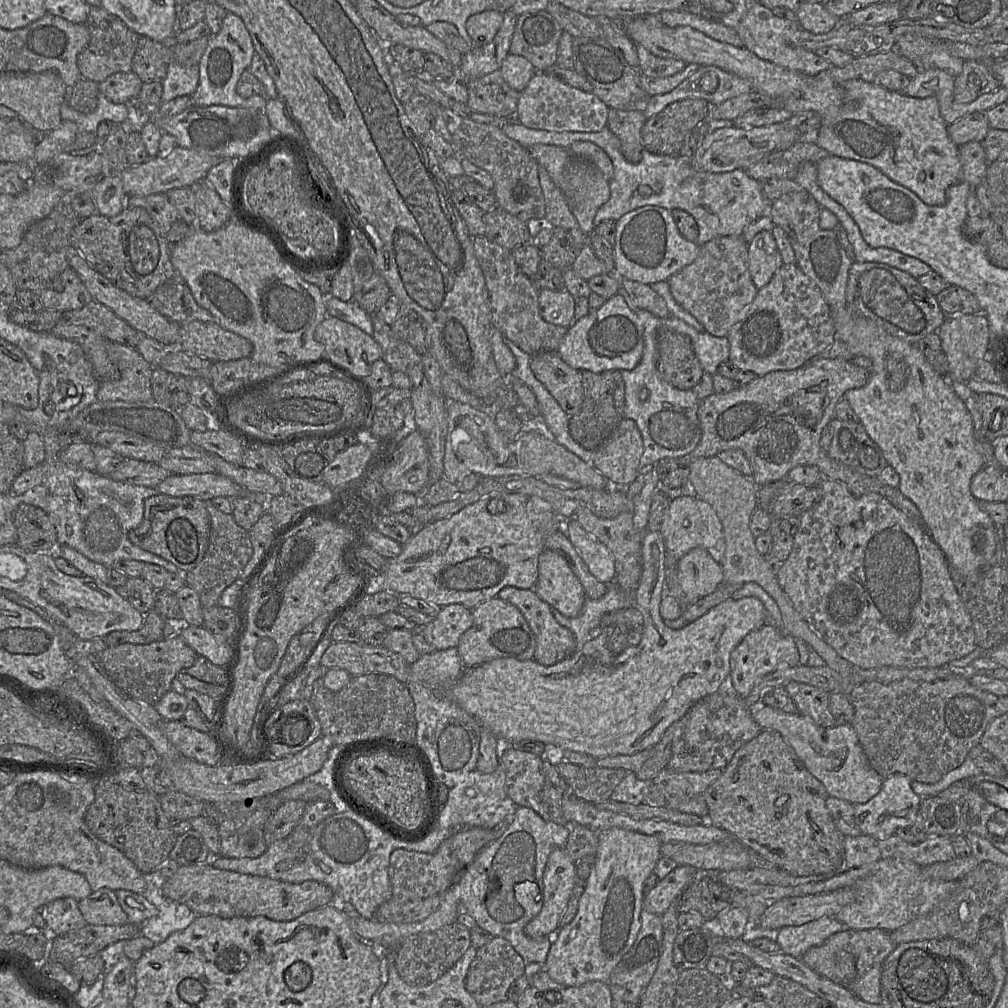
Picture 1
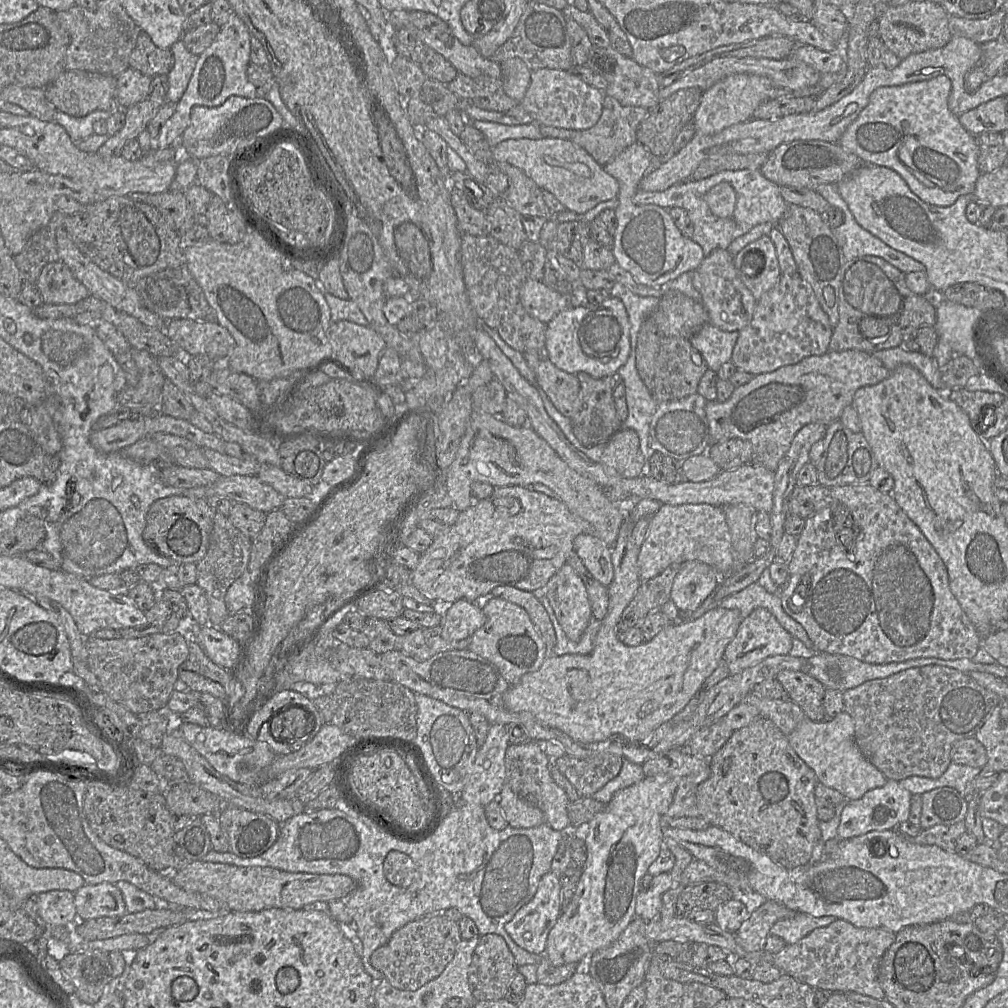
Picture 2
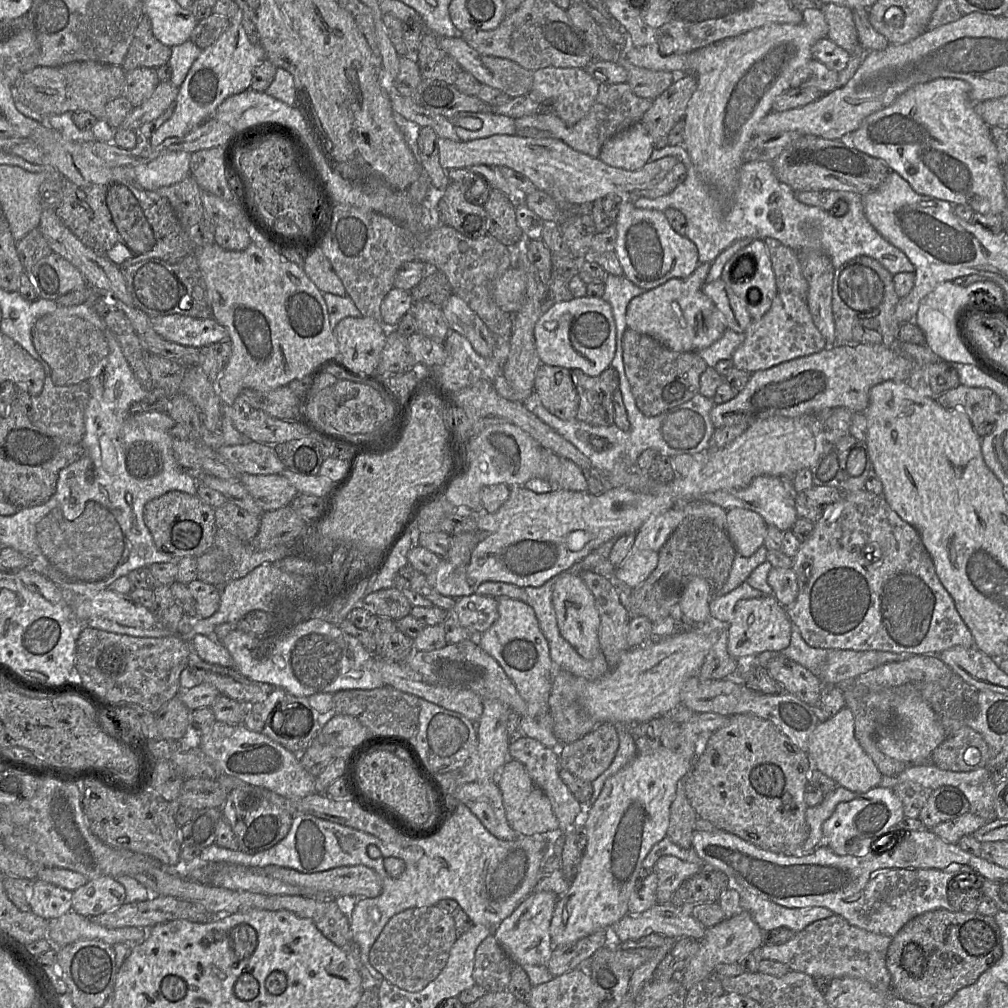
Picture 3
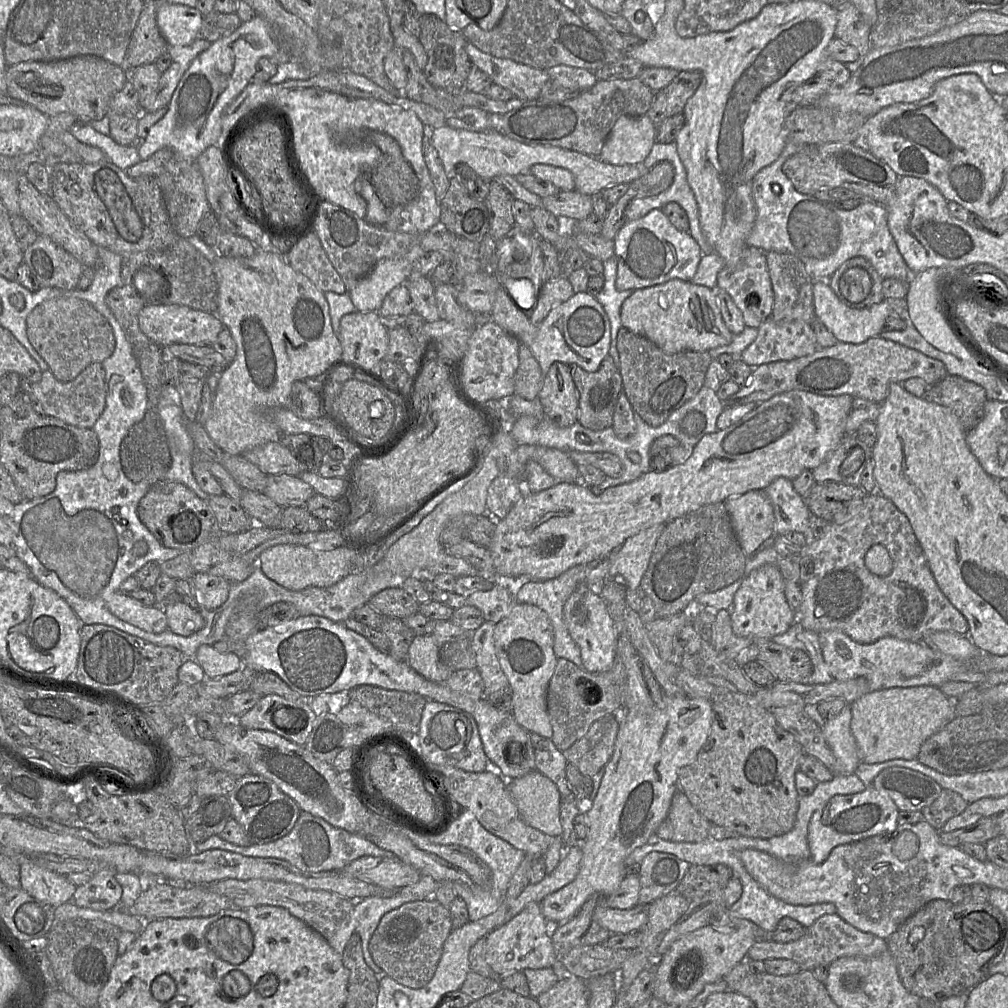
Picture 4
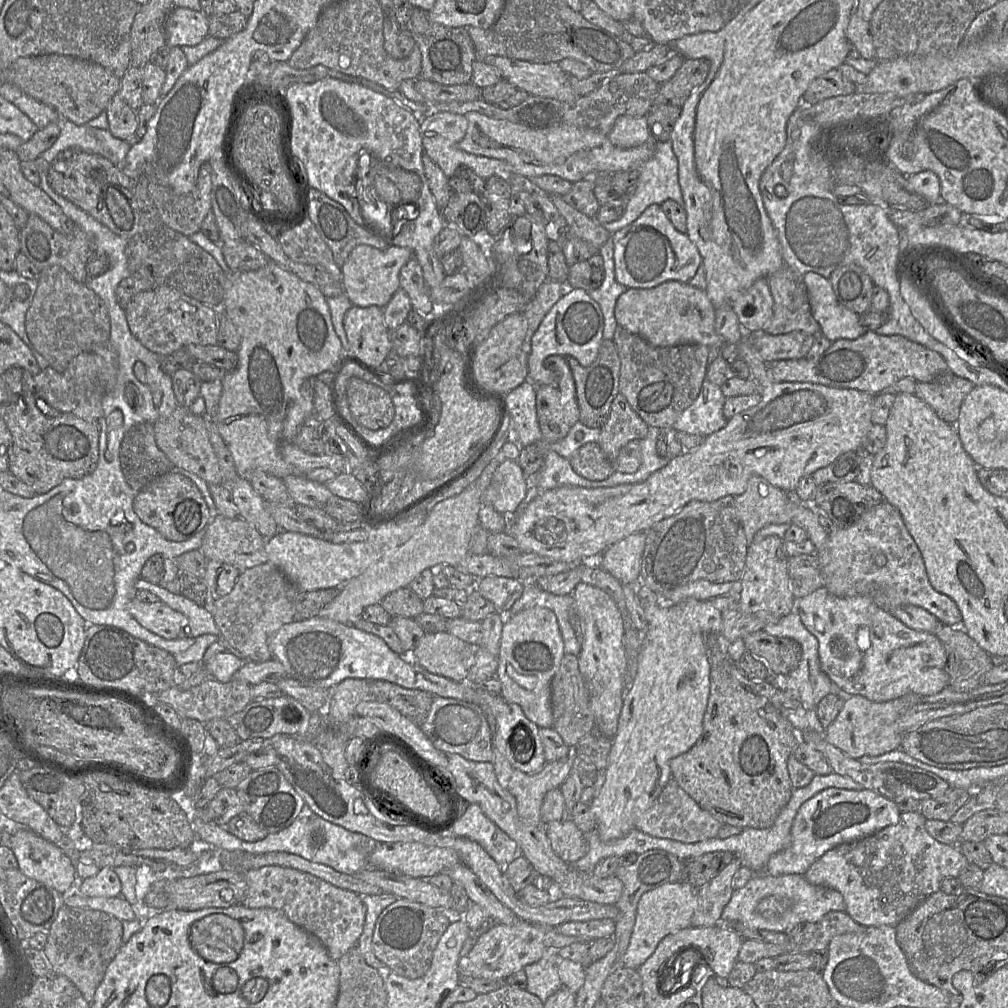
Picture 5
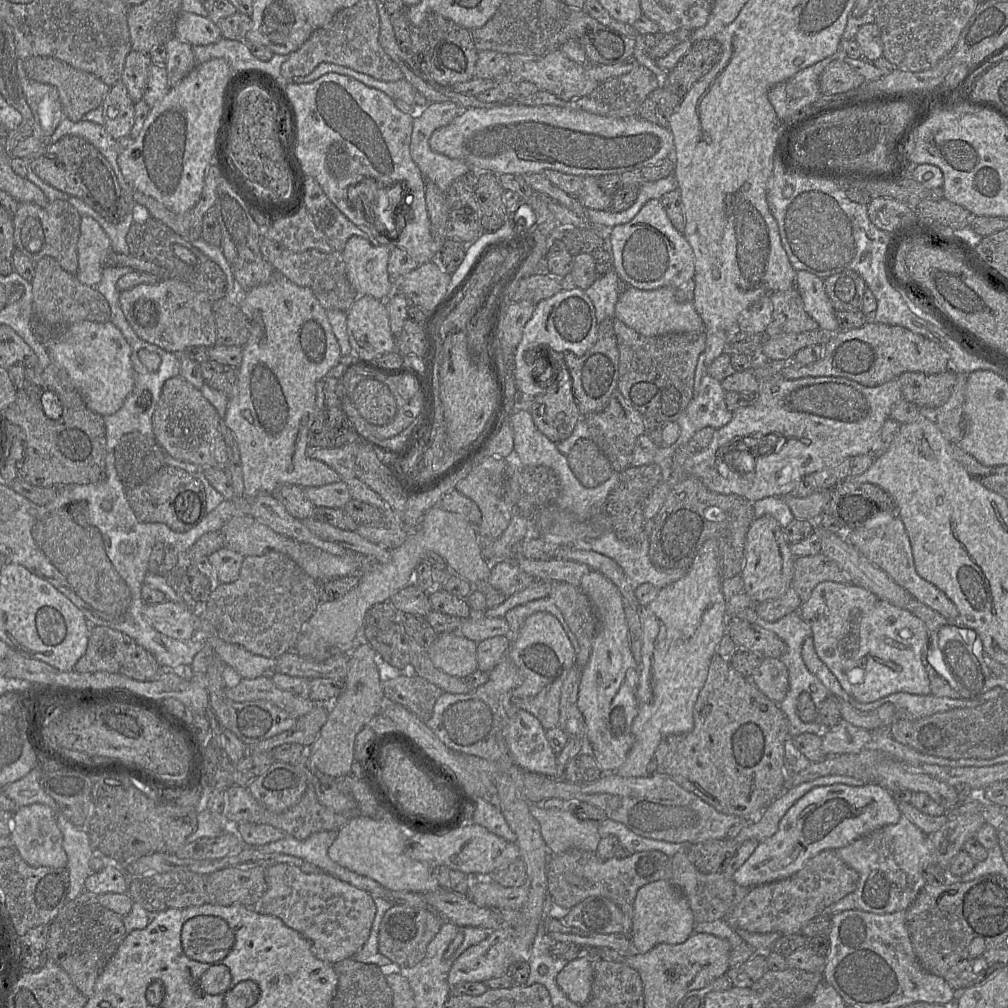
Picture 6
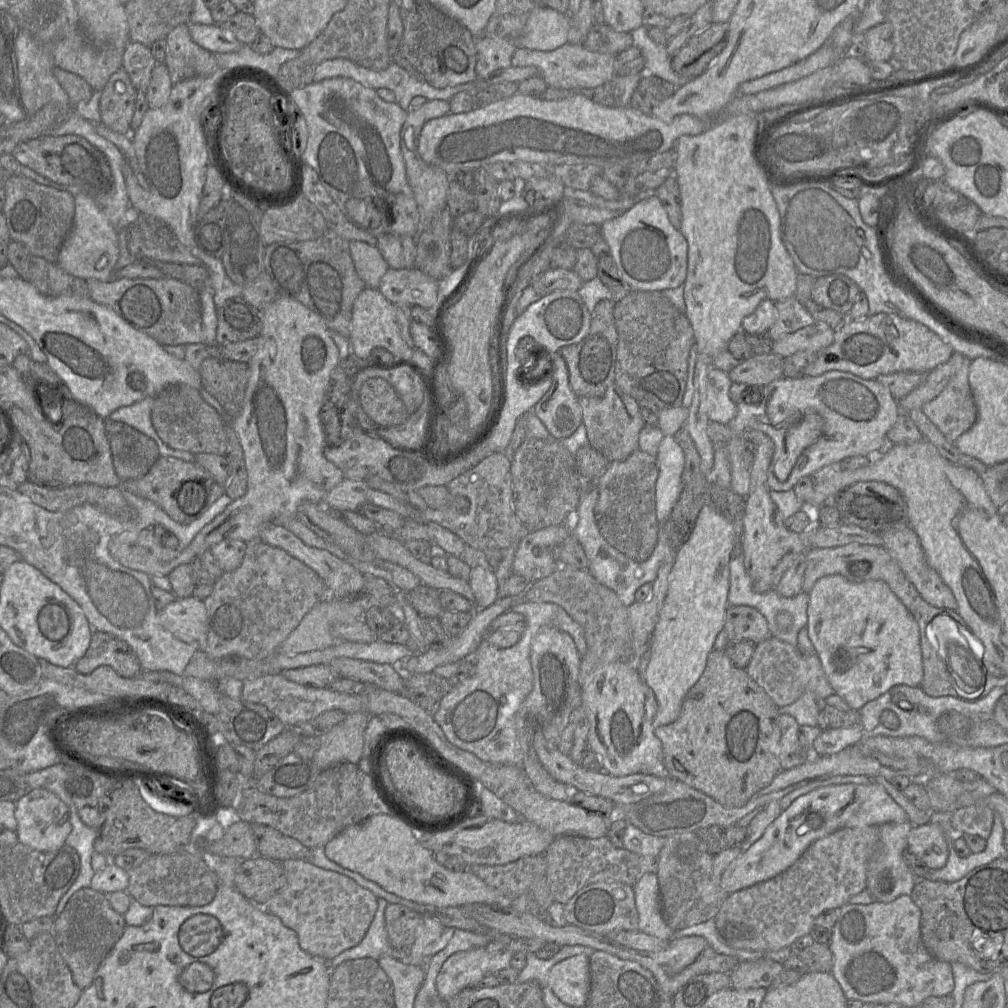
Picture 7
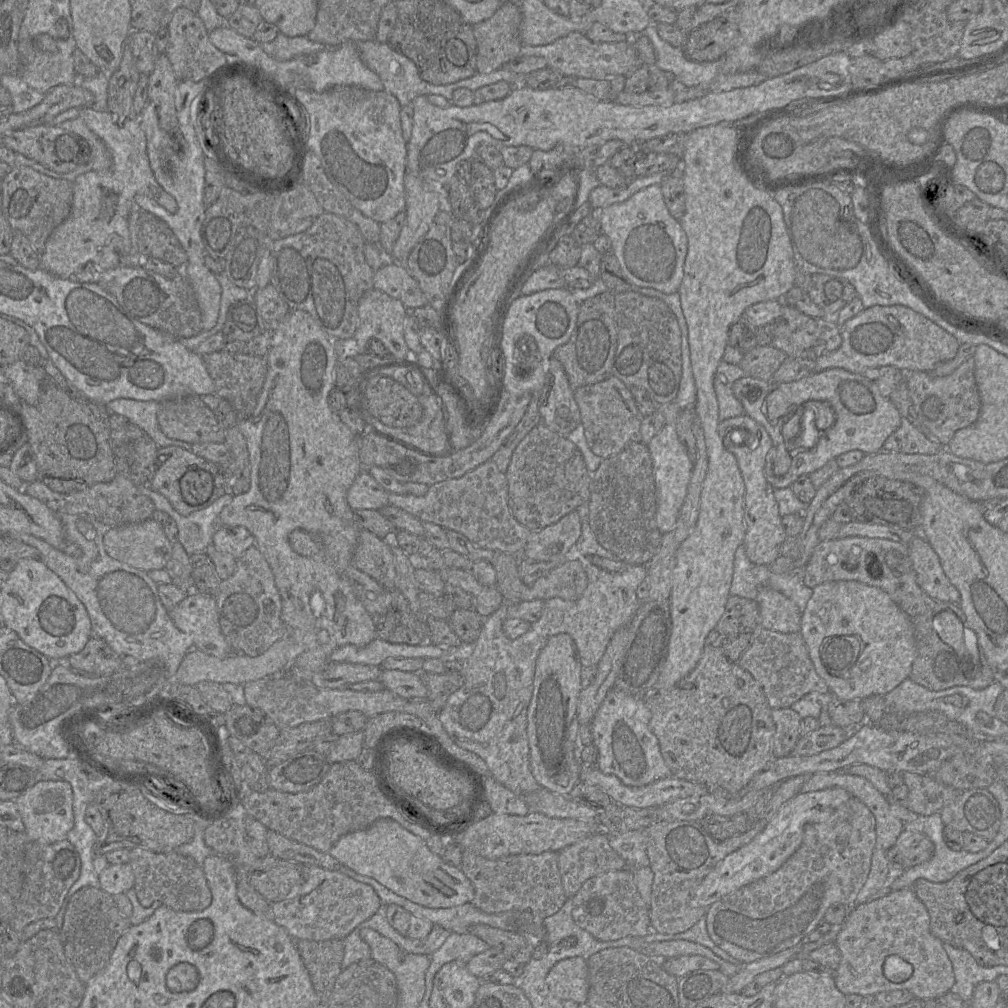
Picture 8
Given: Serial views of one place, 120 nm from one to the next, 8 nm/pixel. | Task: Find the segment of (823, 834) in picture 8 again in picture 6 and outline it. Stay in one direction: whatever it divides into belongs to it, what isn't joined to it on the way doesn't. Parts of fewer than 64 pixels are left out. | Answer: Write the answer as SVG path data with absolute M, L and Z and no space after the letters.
M825 850L809 859L794 875L751 887L743 900L728 912L725 920L731 928L737 927L751 933L799 934L811 919L846 895L854 893L858 884L859 874L844 863L834 850Z

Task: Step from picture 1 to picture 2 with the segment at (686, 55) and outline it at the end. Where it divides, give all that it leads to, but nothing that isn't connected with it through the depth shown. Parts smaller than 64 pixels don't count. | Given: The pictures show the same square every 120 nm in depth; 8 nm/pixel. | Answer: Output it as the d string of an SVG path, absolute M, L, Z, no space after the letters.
M945 75L901 86L877 88L870 95L867 106L844 131L838 144L857 155L864 164L883 166L897 172L909 189L925 203L951 206L960 196L974 191L981 175L977 162L979 147L976 136L963 128L958 116L948 107L951 89L951 80Z

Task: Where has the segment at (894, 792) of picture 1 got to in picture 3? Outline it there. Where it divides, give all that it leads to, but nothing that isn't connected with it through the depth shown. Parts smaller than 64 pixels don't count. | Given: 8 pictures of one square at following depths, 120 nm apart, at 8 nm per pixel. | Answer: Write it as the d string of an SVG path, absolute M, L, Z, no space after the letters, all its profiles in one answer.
M874 787L848 802L839 803L833 814L823 823L823 845L838 855L864 855L865 849L852 848L852 839L876 838L897 828L903 819L903 804L891 788Z

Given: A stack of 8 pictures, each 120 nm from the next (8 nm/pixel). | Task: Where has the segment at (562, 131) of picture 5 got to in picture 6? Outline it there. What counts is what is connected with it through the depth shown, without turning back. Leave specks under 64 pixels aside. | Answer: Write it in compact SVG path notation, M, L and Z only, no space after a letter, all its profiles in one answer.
M508 102L491 109L463 109L450 124L431 134L429 145L437 153L464 161L471 171L524 175L555 170L599 178L609 174L621 175L666 159L673 149L673 136L669 128L651 123L638 115L616 118L553 105L524 106Z

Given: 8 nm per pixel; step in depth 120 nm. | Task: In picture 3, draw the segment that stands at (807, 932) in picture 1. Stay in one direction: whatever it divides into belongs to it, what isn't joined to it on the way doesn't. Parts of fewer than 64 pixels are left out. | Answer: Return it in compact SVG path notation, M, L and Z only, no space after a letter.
M742 886L734 887L740 895L740 907L752 916L763 932L786 927L797 933L815 921L834 915L825 907L784 907L753 894Z

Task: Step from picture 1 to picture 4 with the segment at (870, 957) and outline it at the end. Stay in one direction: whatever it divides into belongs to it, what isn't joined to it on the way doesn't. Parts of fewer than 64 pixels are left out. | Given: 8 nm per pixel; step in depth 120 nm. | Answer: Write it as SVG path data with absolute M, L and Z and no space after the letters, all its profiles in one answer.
M826 914L817 919L806 929L805 934L796 941L781 943L769 938L756 940L747 953L753 960L789 959L797 963L801 971L813 971L819 966L830 966L835 960L843 957L875 957L888 950L888 941L876 935L858 930L843 920L839 914Z

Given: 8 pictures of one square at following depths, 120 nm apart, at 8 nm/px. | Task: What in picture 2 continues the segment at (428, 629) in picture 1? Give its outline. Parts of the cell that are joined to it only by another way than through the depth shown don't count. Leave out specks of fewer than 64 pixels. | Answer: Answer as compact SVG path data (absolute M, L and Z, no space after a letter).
M465 599L440 606L439 612L442 614L442 638L450 642L471 638L486 621L480 604Z

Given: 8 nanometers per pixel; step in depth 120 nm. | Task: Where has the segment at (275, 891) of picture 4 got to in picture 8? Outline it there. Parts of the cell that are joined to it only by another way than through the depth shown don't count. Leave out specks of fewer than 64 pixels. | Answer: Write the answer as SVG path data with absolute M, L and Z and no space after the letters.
M302 865L302 885L298 891L298 893L290 898L286 898L280 902L270 903L271 904L271 919L274 922L283 927L288 934L293 939L304 939L310 941L324 941L324 940L331 940L331 939L341 939L344 940L359 924L369 919L374 913L379 909L382 904L381 899L375 892L375 890L368 884L358 882L347 875L336 872L336 871L329 871L320 867L316 866L309 866L309 865Z

